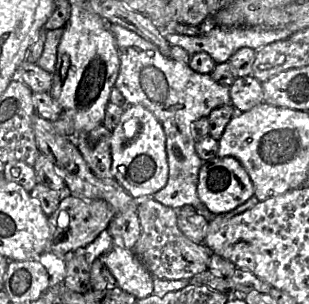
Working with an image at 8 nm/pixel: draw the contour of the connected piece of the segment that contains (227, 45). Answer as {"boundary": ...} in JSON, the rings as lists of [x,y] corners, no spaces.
{"boundary":[[[206,22],[204,32],[198,36],[165,34],[171,46],[179,46],[190,55],[208,53],[216,64],[229,61],[240,48],[258,50],[272,42],[288,39],[292,34],[286,29],[266,30],[252,27],[223,28]]]}

